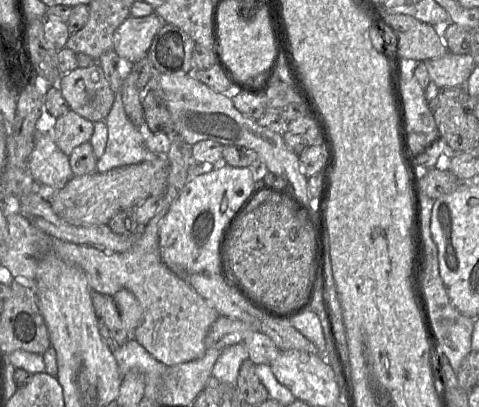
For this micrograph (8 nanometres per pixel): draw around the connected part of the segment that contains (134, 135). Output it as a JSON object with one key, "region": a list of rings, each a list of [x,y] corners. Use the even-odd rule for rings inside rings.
{"region":[[[121,93],[115,94],[113,106],[105,122],[108,128],[108,138],[105,152],[97,161],[97,172],[105,173],[117,167],[139,164],[158,159],[159,157],[165,157],[152,153],[147,149],[145,145],[146,132],[137,129],[127,117],[121,99]]]}

